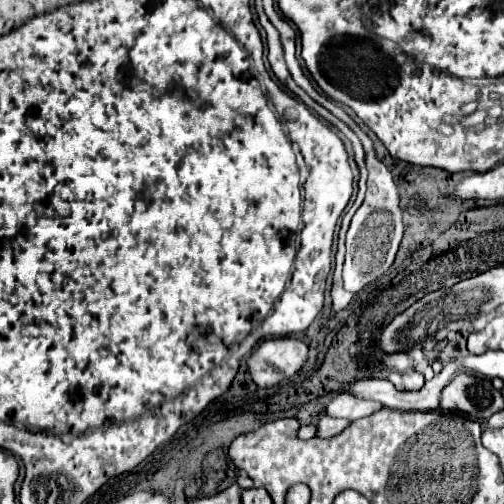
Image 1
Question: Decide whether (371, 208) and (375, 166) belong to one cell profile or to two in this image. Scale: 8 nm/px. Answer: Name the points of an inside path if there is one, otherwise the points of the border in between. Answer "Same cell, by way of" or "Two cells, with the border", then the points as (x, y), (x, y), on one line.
Same cell, by way of (381, 194)

